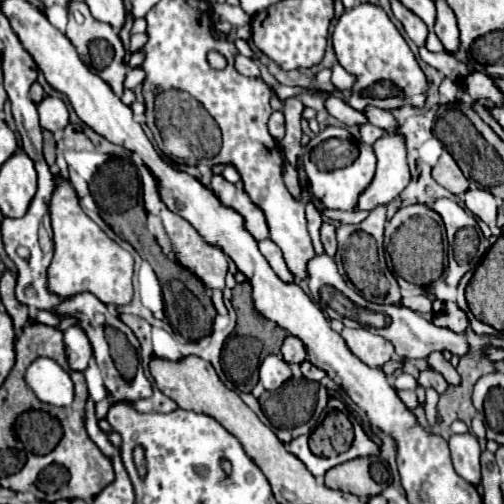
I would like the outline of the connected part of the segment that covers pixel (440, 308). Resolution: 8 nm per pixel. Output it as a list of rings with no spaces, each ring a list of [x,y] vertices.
[[[439,299],[433,301],[433,323],[453,333],[465,333],[465,329],[469,327],[467,315],[457,307],[457,303],[439,301]]]

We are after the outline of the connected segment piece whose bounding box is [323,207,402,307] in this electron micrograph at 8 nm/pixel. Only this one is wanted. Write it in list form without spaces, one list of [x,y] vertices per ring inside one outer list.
[[[375,207],[375,209],[369,213],[369,217],[367,217],[365,221],[361,221],[359,225],[340,223],[331,219],[323,222],[333,223],[336,226],[337,233],[343,233],[343,238],[337,238],[338,250],[335,259],[341,260],[343,256],[345,273],[347,273],[347,277],[351,279],[351,283],[359,289],[359,293],[361,293],[367,301],[376,301],[401,307],[399,285],[396,277],[386,265],[384,249],[382,247],[379,248],[379,245],[383,243],[383,231],[385,231],[385,207]]]

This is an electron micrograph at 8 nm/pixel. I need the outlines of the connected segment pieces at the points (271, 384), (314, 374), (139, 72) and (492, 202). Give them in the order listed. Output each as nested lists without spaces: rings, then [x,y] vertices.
[[[269,355],[259,367],[259,381],[267,391],[279,389],[291,377],[289,365],[279,355]]]
[[[303,361],[303,363],[301,363],[301,373],[303,373],[307,379],[316,382],[320,382],[321,379],[325,377],[325,371],[319,369],[319,367],[315,367],[315,365],[311,365],[309,361]]]
[[[142,66],[134,69],[129,69],[126,75],[124,87],[126,89],[134,89],[137,85],[141,84],[146,77],[146,73]]]
[[[475,185],[463,195],[463,201],[465,201],[465,207],[475,215],[479,217],[481,221],[485,221],[489,227],[495,225],[497,221],[497,211],[499,211],[499,201],[487,193],[487,189],[477,189]]]

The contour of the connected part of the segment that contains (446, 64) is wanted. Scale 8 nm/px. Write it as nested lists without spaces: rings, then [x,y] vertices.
[[[419,47],[419,55],[427,65],[439,69],[445,77],[449,77],[449,79],[453,79],[453,81],[459,81],[461,77],[465,77],[465,75],[471,71],[463,61],[459,61],[457,57],[453,57],[453,55],[447,53],[447,51],[431,53],[431,51],[427,51],[425,47]]]

